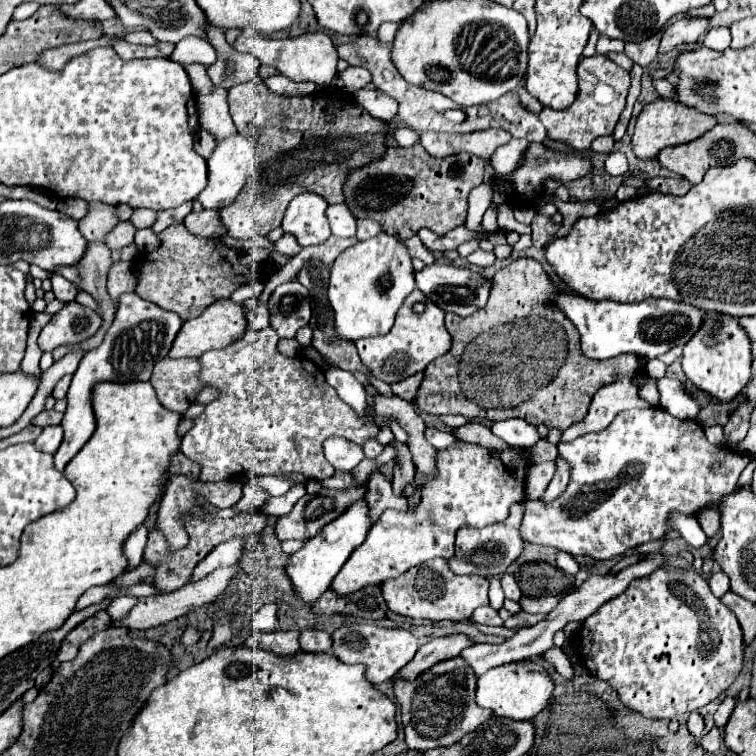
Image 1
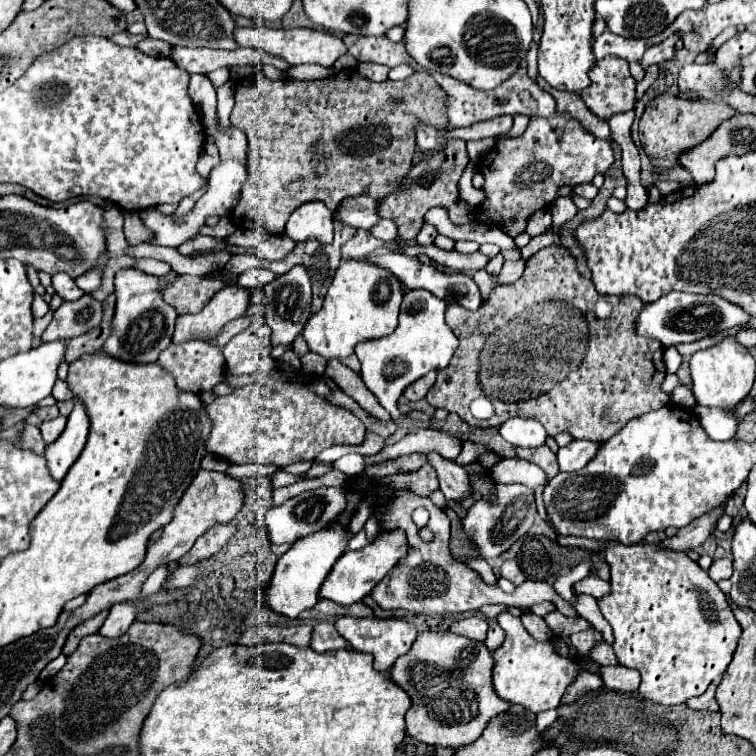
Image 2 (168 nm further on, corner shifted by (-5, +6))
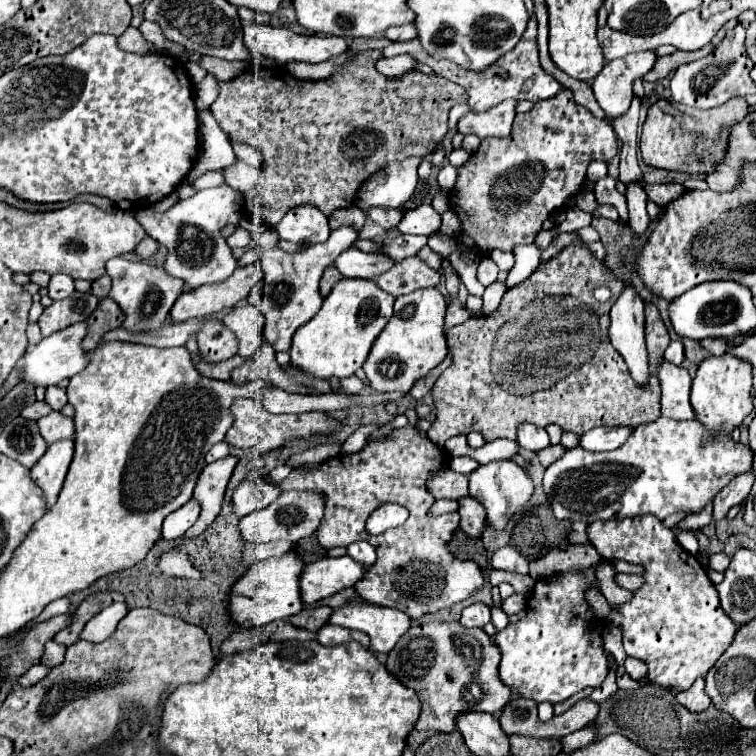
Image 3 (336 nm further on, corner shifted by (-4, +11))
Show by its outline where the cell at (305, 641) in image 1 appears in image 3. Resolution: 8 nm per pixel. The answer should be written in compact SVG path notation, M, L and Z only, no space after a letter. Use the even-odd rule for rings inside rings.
M326 623L322 629L318 629L318 643L320 645L342 645L342 643L350 643L350 641L358 641L360 645L368 647L368 637L360 631L352 631L352 629L344 629L344 627L334 627L330 623Z

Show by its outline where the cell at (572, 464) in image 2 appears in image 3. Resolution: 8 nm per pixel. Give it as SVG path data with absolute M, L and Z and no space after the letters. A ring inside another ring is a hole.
M598 427L598 429L590 429L588 433L580 435L580 447L586 451L614 451L618 449L624 441L626 435L630 435L630 429L612 429L612 427Z

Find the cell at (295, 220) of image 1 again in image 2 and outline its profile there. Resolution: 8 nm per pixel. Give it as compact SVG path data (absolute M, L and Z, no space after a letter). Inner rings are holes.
M307 202L291 214L285 236L293 242L305 242L313 236L321 244L329 244L333 242L333 212L323 202Z

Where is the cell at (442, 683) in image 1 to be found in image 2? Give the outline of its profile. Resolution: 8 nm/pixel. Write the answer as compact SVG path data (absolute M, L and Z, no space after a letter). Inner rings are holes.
M441 630L421 632L413 642L411 650L403 654L403 658L397 658L395 666L391 668L391 680L397 686L401 686L413 700L413 706L405 714L407 734L423 744L433 744L433 746L461 748L475 742L485 730L487 722L497 714L503 714L511 706L509 702L499 698L491 686L493 666L495 666L495 660L483 642L475 642L471 638L463 638L459 634L441 632Z

